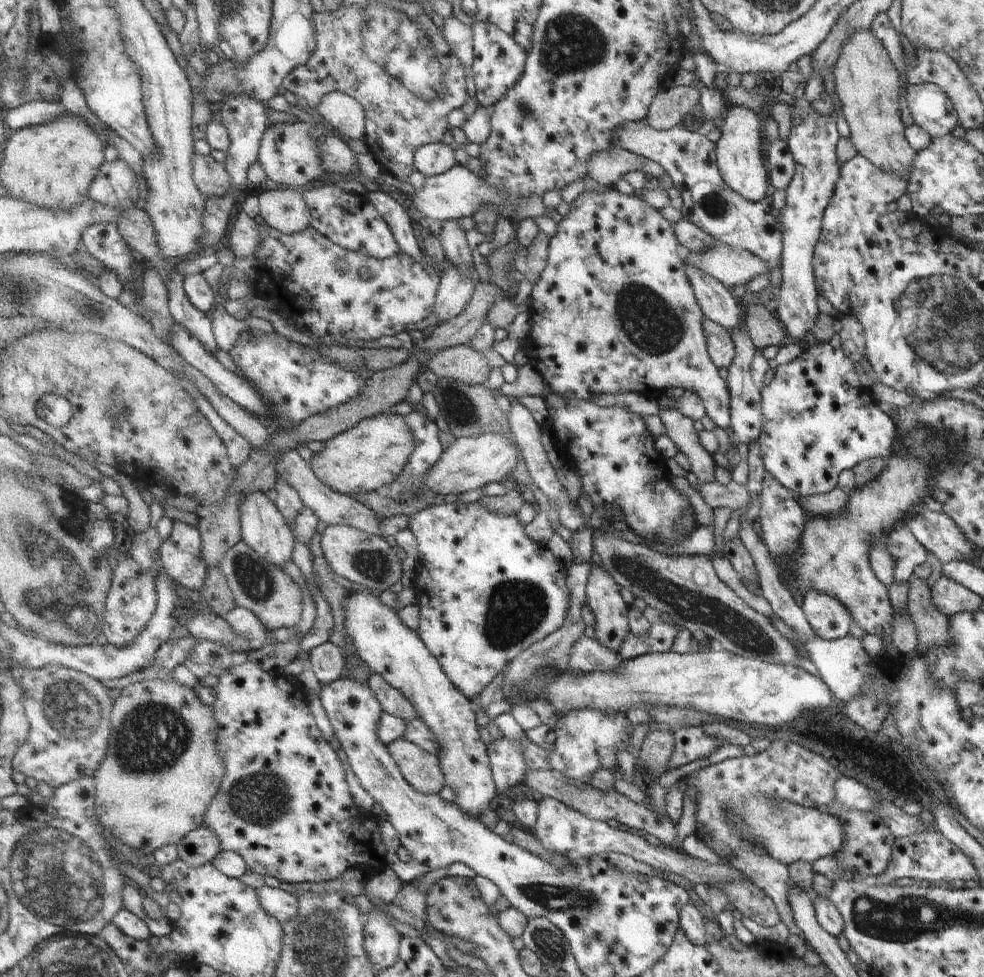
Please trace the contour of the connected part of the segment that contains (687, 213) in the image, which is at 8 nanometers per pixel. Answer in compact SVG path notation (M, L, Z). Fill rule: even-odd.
M634 121L616 131L616 146L661 164L681 192L683 218L695 223L710 238L755 255L767 271L780 265L780 228L777 219L770 214L771 207L763 201L748 202L725 186L716 168L715 146L703 131L687 131L681 126L658 130Z

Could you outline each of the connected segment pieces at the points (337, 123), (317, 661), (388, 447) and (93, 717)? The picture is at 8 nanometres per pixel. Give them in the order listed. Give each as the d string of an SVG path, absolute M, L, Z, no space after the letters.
M338 91L330 93L317 106L316 110L347 138L365 141L366 113L351 96Z
M331 642L317 646L310 653L309 660L321 685L331 685L345 674L347 658L342 650Z
M382 414L377 417L364 419L358 426L348 432L338 435L331 441L327 441L320 453L313 454L309 464L317 479L331 491L354 497L357 494L379 490L381 486L389 486L395 482L405 469L413 450L413 438L404 416Z
M48 665L41 669L10 669L16 682L26 688L25 711L31 726L28 742L20 747L14 758L15 771L25 777L46 783L53 789L81 779L83 775L95 778L96 772L108 754L108 743L112 734L112 708L114 701L109 688L100 681L62 665Z

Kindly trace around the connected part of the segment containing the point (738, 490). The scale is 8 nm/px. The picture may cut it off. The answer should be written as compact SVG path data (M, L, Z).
M701 479L696 486L701 500L712 510L715 508L728 508L741 510L748 506L746 487L730 481L726 486L718 484L713 479Z

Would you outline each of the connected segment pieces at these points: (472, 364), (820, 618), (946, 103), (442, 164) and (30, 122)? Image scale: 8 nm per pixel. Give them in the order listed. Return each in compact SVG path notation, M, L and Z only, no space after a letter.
M468 345L438 351L426 362L424 368L438 378L456 379L469 385L487 385L492 370L475 348Z
M809 587L801 598L800 610L813 635L825 641L841 639L855 625L849 612L828 593Z
M932 83L909 85L906 106L912 122L931 139L950 134L958 126L949 98Z
M442 143L421 146L414 155L414 168L425 178L447 173L457 164L453 150Z
M32 101L24 103L15 109L5 109L5 123L11 131L28 128L29 126L43 125L57 119L60 115L71 115L62 104L53 102Z

